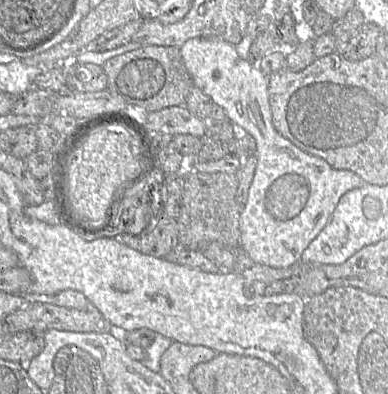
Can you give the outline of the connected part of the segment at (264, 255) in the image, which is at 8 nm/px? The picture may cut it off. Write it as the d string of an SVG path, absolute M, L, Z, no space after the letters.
M193 38L180 47L185 67L195 87L208 95L226 113L227 119L251 135L257 145L257 166L249 187L248 199L240 215L240 248L256 263L285 268L300 261L307 246L332 216L339 199L346 192L366 183L356 173L335 169L320 157L309 154L280 135L273 126L269 105L268 76L248 60L242 59L235 46L220 38Z

